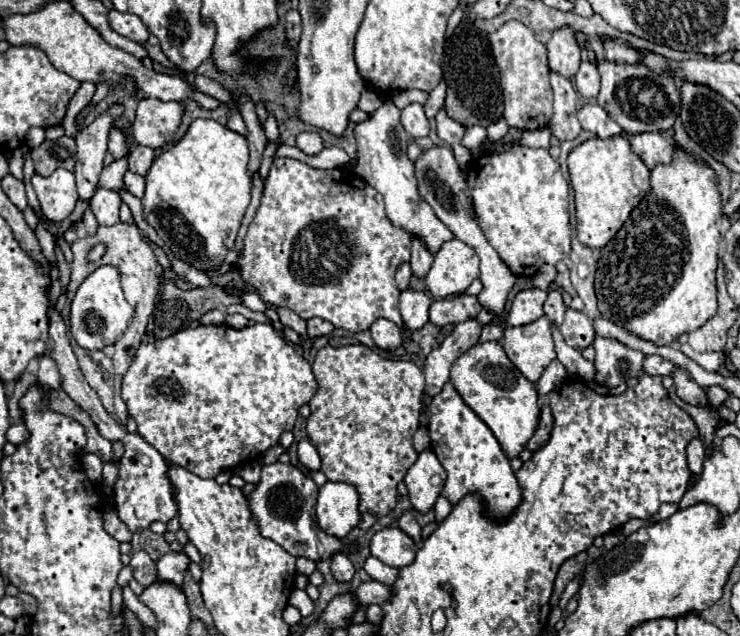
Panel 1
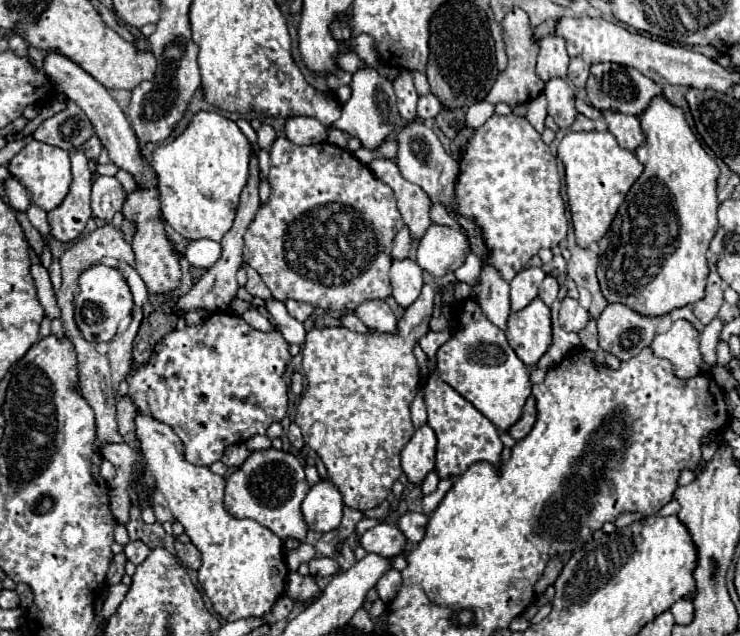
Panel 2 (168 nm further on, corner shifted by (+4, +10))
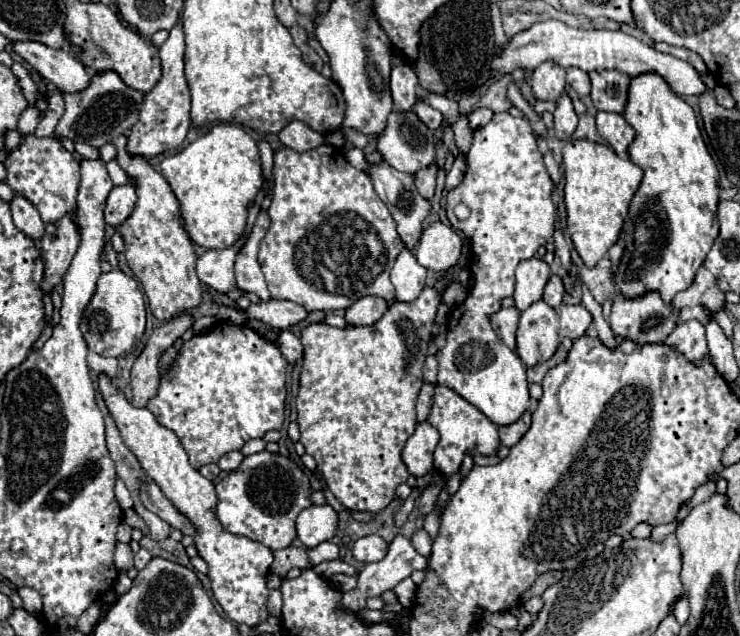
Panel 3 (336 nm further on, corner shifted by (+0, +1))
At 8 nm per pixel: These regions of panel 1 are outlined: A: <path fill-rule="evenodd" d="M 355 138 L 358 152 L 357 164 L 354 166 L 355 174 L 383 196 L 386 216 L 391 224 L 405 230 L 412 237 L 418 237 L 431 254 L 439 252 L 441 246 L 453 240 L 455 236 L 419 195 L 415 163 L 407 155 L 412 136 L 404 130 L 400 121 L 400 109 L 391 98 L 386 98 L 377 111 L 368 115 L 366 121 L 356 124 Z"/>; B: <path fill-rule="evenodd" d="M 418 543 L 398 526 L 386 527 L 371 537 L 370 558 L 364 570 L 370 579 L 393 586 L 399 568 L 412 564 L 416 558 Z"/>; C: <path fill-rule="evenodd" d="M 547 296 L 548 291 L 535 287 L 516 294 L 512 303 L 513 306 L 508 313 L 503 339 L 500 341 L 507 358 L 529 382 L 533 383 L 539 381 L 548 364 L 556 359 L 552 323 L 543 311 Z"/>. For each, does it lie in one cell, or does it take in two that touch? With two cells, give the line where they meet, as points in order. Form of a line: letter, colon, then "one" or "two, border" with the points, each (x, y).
A: one
B: two, border (371, 556), (373, 555), (384, 563), (398, 569)
C: two, border (544, 316), (541, 315), (537, 319), (522, 325), (506, 326)

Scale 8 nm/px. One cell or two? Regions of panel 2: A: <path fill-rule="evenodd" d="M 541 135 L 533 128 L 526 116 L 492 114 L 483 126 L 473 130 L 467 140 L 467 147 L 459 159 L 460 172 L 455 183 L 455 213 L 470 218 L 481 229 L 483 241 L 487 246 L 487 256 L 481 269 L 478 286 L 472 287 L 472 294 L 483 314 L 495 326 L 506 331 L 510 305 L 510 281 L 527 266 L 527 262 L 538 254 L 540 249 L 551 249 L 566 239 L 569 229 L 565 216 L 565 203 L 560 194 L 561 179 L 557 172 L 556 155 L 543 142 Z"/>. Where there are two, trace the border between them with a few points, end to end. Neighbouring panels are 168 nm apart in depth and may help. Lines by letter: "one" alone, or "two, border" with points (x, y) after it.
A: two, border (484, 265), (490, 265), (508, 282)

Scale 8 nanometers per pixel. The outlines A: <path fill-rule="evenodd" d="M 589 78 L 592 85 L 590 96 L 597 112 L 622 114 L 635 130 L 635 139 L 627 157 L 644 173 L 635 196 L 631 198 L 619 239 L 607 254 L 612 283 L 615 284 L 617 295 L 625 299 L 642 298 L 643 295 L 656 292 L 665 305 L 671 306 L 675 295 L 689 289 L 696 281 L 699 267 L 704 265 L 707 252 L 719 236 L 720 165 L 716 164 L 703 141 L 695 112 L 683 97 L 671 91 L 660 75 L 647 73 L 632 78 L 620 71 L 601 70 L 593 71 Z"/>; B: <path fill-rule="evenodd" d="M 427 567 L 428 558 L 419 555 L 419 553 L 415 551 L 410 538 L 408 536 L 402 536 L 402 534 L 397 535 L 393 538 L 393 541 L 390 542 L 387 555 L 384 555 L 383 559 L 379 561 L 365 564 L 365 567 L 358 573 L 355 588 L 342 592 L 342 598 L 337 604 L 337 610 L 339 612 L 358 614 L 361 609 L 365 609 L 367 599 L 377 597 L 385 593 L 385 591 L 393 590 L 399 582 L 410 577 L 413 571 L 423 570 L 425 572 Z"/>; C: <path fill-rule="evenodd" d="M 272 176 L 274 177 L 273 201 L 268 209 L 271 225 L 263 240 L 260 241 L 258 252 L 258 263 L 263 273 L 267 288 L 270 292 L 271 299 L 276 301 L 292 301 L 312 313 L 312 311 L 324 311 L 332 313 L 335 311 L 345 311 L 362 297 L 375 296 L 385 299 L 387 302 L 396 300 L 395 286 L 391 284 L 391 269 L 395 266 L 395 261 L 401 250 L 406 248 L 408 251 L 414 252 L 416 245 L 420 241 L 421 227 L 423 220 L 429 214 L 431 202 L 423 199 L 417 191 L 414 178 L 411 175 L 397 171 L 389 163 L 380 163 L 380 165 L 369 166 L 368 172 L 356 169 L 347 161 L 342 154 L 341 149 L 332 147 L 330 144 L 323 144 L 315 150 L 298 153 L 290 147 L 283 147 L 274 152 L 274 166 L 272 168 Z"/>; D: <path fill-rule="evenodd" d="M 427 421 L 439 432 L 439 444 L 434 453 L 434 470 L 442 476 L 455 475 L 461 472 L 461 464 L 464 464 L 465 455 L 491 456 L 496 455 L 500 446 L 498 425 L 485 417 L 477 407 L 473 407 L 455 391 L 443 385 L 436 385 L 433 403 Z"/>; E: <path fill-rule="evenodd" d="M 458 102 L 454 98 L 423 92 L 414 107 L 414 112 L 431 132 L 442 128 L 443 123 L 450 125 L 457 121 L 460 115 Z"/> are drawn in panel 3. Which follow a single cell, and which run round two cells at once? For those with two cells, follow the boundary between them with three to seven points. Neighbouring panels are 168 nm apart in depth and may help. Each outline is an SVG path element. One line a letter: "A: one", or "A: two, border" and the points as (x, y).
A: two, border (632, 78), (630, 80), (625, 109), (622, 113)
B: one
C: two, border (368, 172), (368, 177), (376, 194), (394, 218), (396, 232), (404, 247)
D: one
E: two, border (419, 98), (434, 107), (442, 115), (444, 122)

